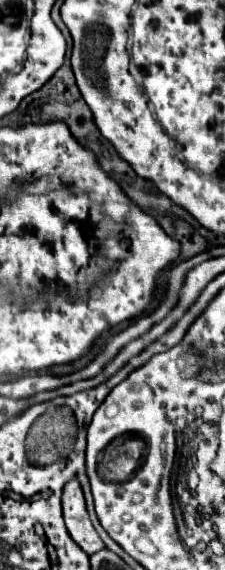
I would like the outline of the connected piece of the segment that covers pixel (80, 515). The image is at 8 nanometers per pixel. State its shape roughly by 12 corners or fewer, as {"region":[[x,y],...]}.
{"region":[[80,483],[64,487],[62,509],[68,533],[88,553],[102,549]]}

